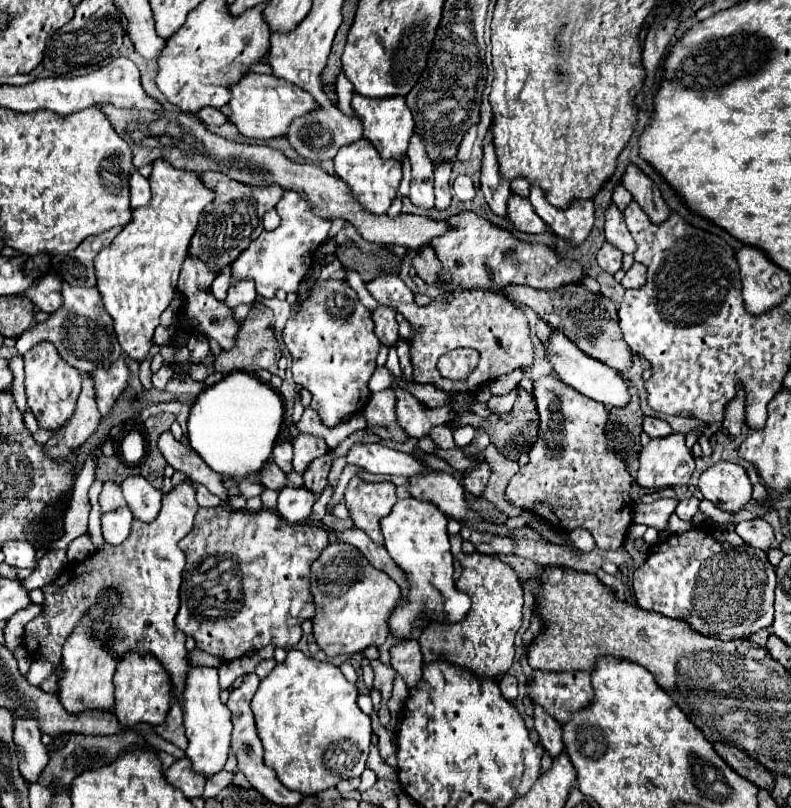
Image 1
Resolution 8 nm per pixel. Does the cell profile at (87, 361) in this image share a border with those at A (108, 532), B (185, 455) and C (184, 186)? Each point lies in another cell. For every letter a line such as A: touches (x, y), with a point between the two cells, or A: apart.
A: apart
B: apart
C: touches (111, 319)

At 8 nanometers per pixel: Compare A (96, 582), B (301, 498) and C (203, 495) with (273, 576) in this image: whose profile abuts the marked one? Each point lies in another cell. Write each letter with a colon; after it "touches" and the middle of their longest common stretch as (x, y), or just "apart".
A: touches (182, 574)
B: touches (288, 521)
C: touches (211, 506)

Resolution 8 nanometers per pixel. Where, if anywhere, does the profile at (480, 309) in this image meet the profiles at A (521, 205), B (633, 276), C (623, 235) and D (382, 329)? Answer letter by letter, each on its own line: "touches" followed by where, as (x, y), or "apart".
A: apart
B: apart
C: apart
D: touches (388, 306)

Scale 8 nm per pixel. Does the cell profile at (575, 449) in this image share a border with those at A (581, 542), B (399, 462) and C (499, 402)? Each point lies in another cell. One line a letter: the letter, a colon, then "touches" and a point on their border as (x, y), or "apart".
A: touches (585, 529)
B: apart
C: apart

